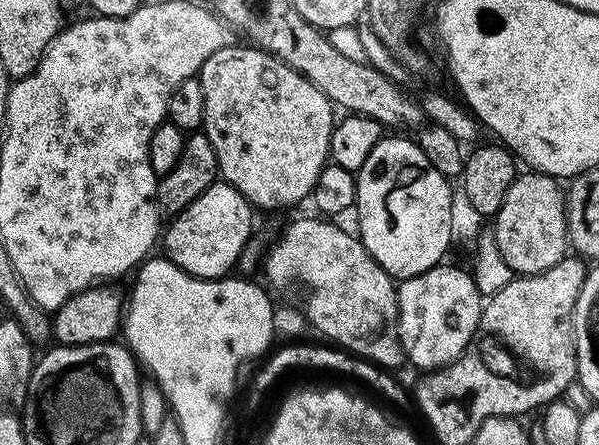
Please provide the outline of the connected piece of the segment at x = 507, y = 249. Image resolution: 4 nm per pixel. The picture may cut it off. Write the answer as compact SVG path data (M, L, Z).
M523 172L505 191L505 199L493 218L497 248L515 275L545 271L563 260L569 249L567 203L560 182L545 173Z

